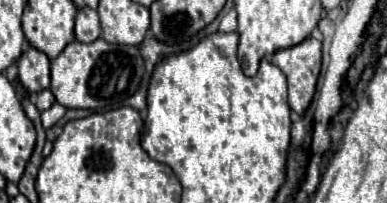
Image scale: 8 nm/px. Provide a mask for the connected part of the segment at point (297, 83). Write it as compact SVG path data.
M306 38L298 46L278 50L272 54L272 64L278 66L288 78L288 104L302 116L316 92L316 80L320 74L320 42Z

